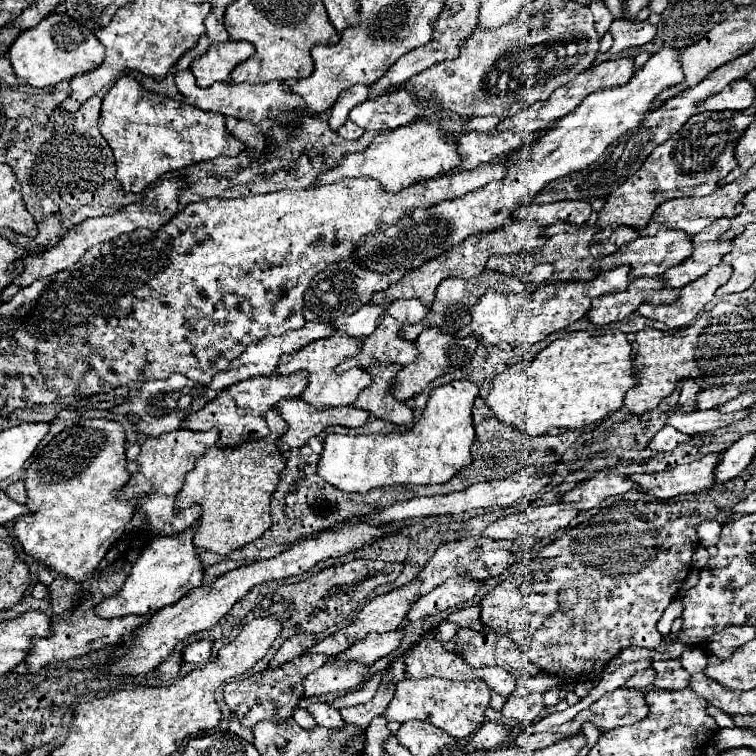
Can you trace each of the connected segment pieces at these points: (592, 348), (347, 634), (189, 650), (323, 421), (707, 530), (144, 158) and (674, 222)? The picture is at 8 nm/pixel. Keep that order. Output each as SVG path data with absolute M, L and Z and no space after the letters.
M612 330L602 336L590 332L570 332L562 338L550 342L532 362L512 364L504 372L494 376L494 348L478 346L474 358L470 360L470 380L480 388L478 400L472 408L472 420L476 428L476 438L472 442L472 464L478 464L478 482L494 480L494 416L506 426L518 428L528 436L542 436L550 428L584 428L596 420L602 420L610 412L624 406L626 392L638 384L638 376L632 368L630 342L624 332Z
M412 580L410 584L406 584L406 586L402 586L402 588L396 588L396 590L388 592L388 594L382 594L382 596L370 600L370 602L356 614L356 618L354 618L348 626L340 628L336 634L324 638L324 640L318 642L316 646L312 646L308 652L310 652L310 654L326 654L328 658L332 658L332 656L338 656L338 654L342 654L344 650L348 650L354 642L366 638L370 632L390 632L390 630L398 628L400 622L404 620L406 612L410 610L410 606L416 602L416 598L418 598L418 588L420 588L418 580Z
M196 640L184 648L184 660L192 662L196 666L202 666L210 660L210 652L212 652L212 642Z
M298 398L280 400L276 404L276 410L288 422L288 432L282 438L278 438L280 452L304 446L304 442L318 436L328 426L358 428L368 420L368 412L362 412L354 406L320 410L320 408L310 408L310 404L302 404L302 400Z
M710 520L710 522L702 522L698 526L698 538L700 538L700 544L702 546L714 546L718 542L718 536L720 536L720 524Z
M132 76L120 78L102 100L100 134L116 156L116 180L126 192L144 192L168 172L216 156L238 156L246 146L226 130L222 114L204 112L186 102L146 92Z
M744 178L732 182L732 184L726 184L722 188L718 188L716 192L708 194L706 198L678 198L678 200L668 200L666 204L660 204L648 224L648 234L654 236L658 230L662 228L674 228L674 230L680 230L688 236L694 236L698 232L702 232L706 226L710 226L714 220L718 218L732 218L732 216L738 216L738 212L742 212L742 192L740 192L740 184L742 184Z

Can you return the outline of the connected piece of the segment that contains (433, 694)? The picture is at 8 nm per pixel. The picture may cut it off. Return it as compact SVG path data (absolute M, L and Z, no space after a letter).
M406 678L398 682L396 694L388 704L384 716L386 720L406 722L406 720L426 720L440 730L448 732L452 738L470 738L484 722L484 710L490 702L490 688L486 688L480 680L474 682L454 682L442 678L422 678L412 680Z

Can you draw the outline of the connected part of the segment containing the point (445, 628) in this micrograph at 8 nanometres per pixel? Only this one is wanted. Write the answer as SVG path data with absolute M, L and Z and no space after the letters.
M445 620L442 624L440 624L436 628L435 630L436 638L441 640L442 642L447 642L455 636L458 630L459 627L456 624Z

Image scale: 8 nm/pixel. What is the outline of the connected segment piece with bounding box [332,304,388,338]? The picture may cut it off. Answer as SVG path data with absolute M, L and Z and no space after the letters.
M366 304L350 316L340 316L340 318L332 320L332 326L338 330L338 334L350 336L350 338L366 338L374 332L376 322L382 316L382 312L386 310L386 306L388 304L382 304L382 306Z

